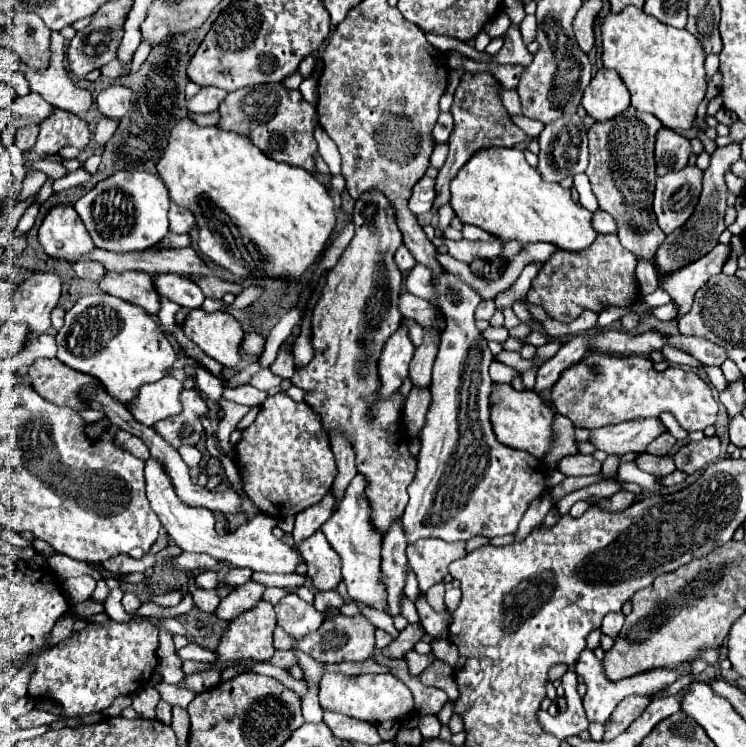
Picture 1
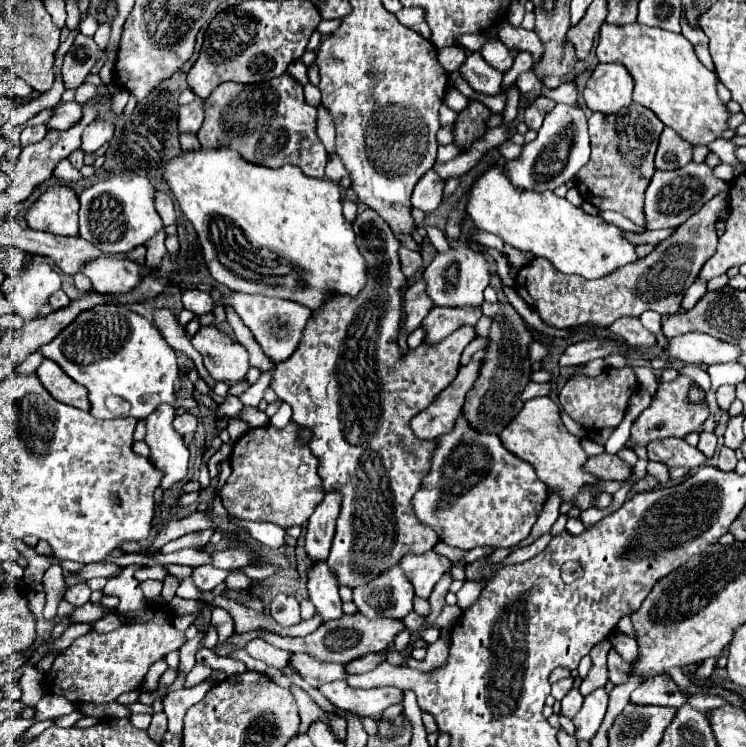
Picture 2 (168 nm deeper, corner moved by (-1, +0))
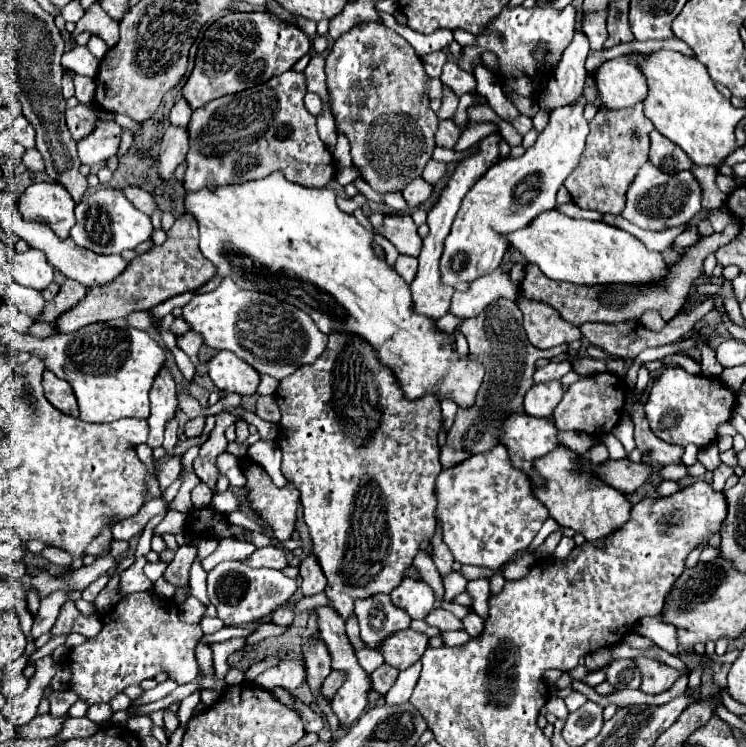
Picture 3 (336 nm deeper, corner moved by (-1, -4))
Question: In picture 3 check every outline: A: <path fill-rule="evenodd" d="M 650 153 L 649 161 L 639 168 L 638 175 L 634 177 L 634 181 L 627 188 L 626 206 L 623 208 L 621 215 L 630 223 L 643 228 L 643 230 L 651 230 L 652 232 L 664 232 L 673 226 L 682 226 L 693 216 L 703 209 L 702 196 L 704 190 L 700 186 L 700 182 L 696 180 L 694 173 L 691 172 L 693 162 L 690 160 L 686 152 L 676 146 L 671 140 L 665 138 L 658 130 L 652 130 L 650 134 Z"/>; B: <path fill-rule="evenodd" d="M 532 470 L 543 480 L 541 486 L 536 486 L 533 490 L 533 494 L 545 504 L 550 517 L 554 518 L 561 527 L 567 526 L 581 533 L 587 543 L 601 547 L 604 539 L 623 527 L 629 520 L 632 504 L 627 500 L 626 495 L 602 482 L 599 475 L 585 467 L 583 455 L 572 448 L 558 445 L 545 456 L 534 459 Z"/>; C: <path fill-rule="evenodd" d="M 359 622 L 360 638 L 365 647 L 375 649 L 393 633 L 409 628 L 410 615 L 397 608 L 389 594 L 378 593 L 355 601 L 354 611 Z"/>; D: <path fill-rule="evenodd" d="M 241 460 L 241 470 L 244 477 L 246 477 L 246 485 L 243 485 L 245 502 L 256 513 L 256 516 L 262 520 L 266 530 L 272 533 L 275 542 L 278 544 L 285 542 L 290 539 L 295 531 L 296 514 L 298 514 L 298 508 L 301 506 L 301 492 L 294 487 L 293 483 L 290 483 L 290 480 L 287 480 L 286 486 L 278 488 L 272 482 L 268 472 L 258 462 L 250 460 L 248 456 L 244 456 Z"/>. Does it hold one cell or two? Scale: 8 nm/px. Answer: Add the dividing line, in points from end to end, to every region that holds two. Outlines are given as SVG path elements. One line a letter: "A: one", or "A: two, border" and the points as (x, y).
A: two, border (648, 161), (664, 172), (674, 172), (683, 169), (690, 170)
B: one
C: one
D: one

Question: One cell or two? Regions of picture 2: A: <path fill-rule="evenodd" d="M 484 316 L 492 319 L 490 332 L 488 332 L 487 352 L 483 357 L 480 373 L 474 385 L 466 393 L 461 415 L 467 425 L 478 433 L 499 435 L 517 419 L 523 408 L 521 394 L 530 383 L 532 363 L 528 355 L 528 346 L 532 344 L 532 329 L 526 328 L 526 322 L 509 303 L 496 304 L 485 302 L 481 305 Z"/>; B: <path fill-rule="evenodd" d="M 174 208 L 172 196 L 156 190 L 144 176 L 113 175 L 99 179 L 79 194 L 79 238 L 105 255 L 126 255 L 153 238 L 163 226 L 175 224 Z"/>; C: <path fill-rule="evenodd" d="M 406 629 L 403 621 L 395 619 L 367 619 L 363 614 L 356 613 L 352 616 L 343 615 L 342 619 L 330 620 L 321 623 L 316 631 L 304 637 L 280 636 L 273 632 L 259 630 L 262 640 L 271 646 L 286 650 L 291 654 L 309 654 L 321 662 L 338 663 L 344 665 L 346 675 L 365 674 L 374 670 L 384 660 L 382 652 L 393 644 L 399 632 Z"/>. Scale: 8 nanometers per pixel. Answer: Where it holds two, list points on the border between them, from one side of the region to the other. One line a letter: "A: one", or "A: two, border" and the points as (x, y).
A: one
B: two, border (156, 190), (153, 194), (153, 207), (163, 225)
C: two, border (381, 654), (369, 652), (351, 659), (344, 665)

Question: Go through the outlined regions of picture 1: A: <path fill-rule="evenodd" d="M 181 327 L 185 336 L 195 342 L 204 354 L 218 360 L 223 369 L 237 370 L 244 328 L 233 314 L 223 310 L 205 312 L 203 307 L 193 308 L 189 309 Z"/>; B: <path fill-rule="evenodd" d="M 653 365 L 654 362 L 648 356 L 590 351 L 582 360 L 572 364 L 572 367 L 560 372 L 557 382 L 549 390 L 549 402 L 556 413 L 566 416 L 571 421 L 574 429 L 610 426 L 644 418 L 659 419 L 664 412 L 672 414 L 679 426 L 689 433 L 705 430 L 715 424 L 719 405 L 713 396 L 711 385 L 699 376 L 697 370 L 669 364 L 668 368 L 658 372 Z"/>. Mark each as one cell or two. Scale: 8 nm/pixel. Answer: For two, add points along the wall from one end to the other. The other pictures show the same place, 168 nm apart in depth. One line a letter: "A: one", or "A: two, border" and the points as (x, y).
A: one
B: one

